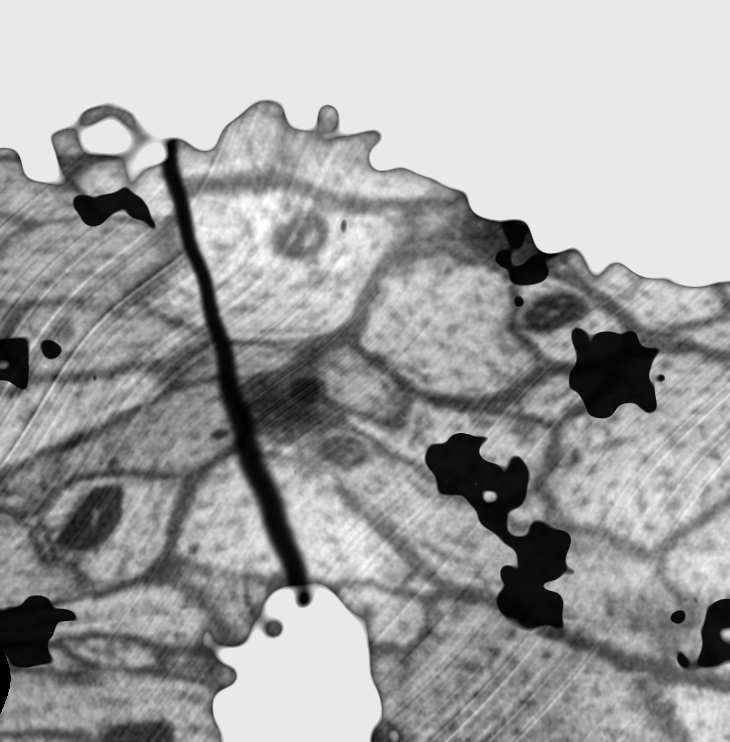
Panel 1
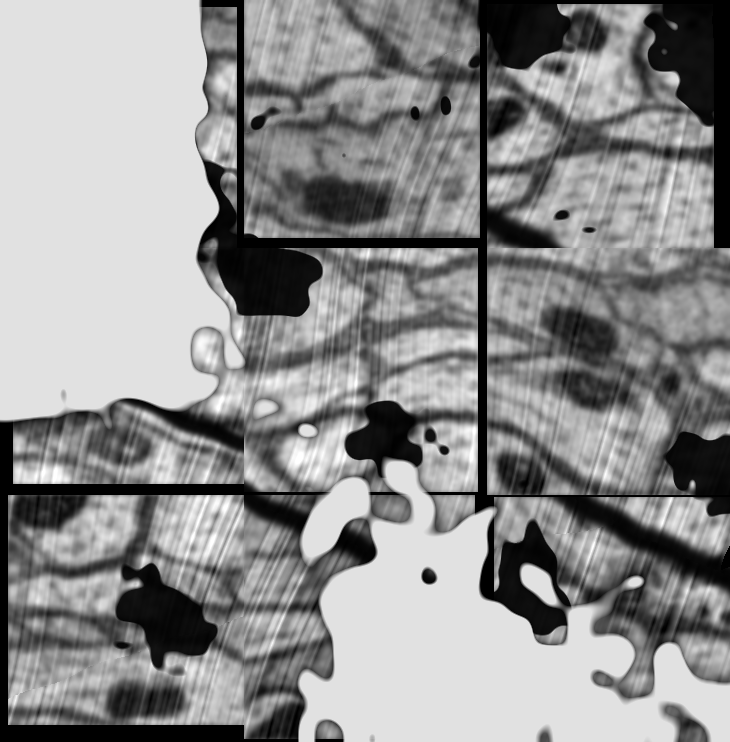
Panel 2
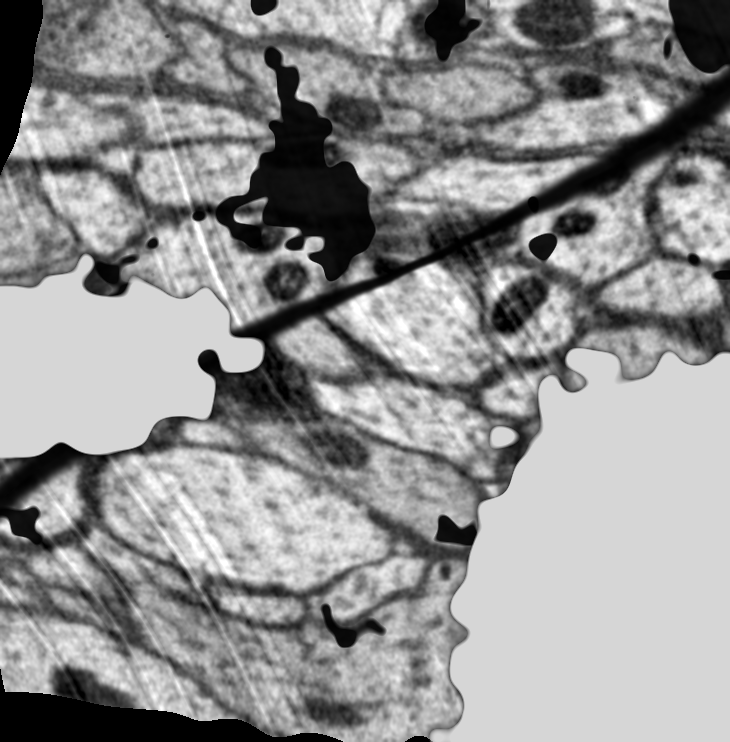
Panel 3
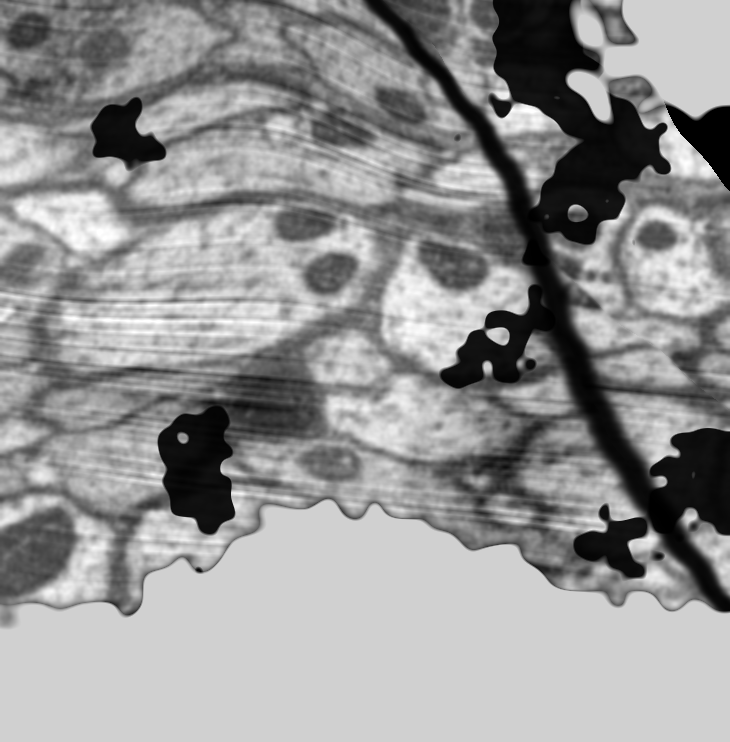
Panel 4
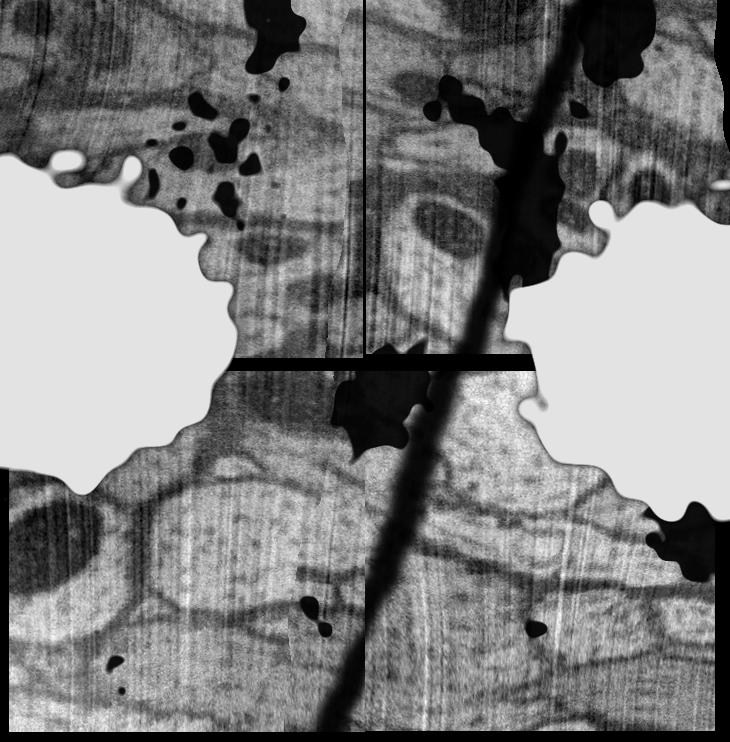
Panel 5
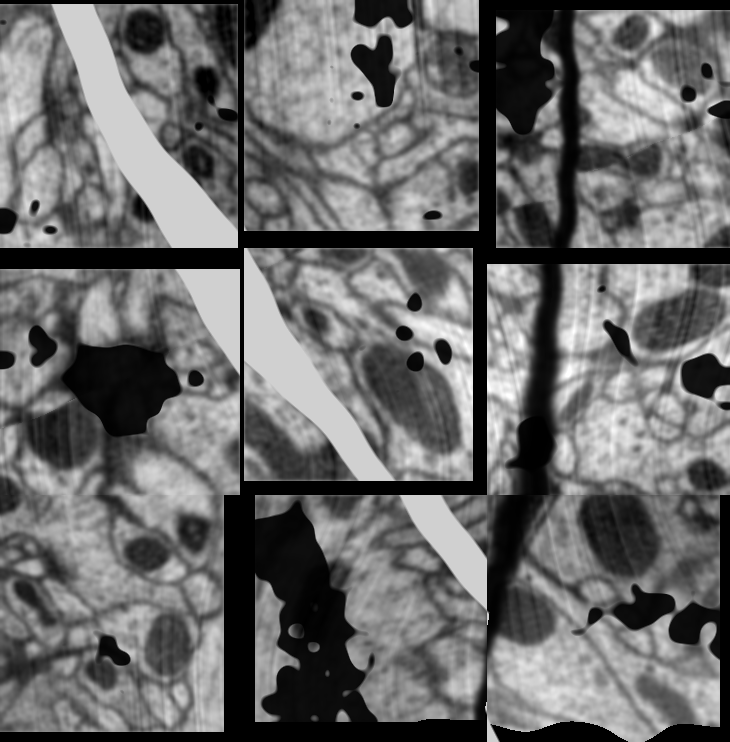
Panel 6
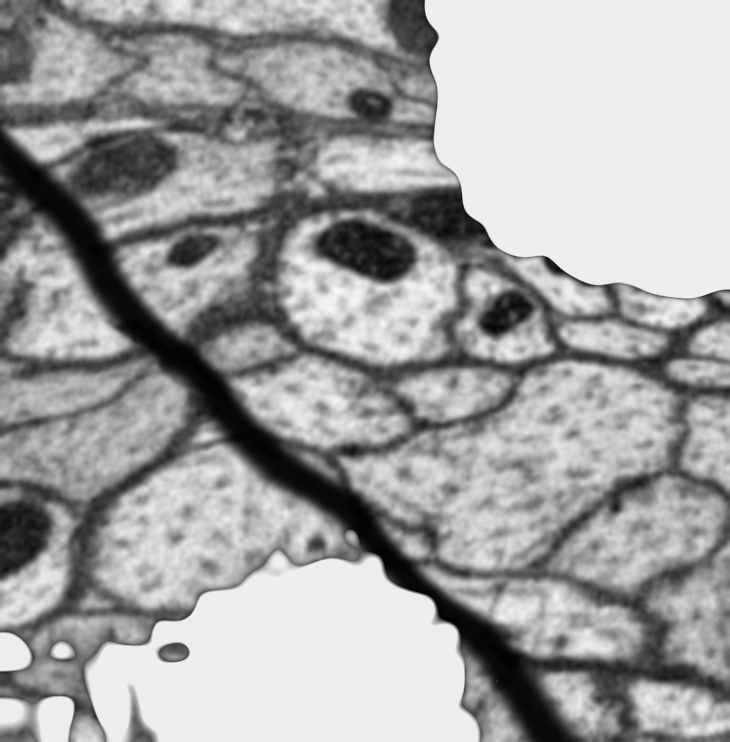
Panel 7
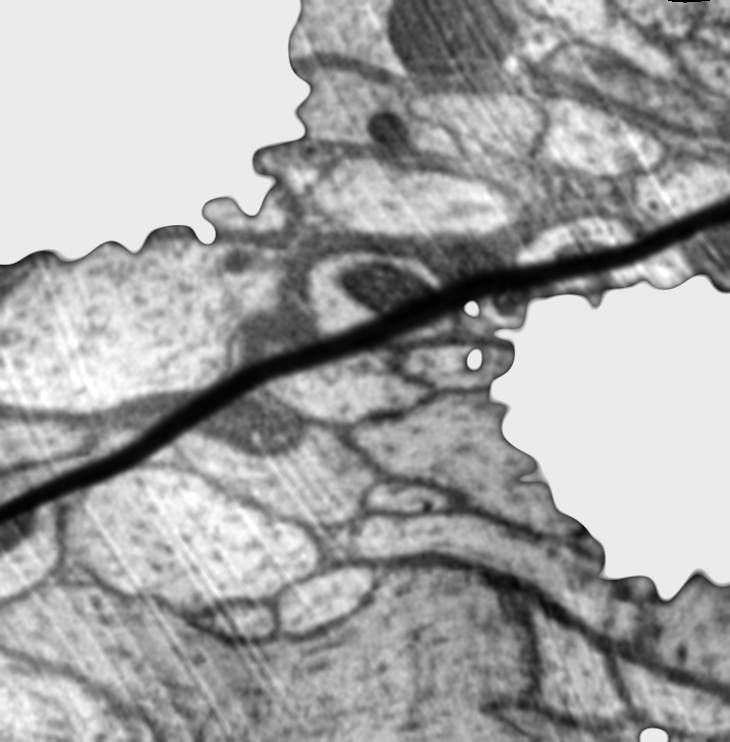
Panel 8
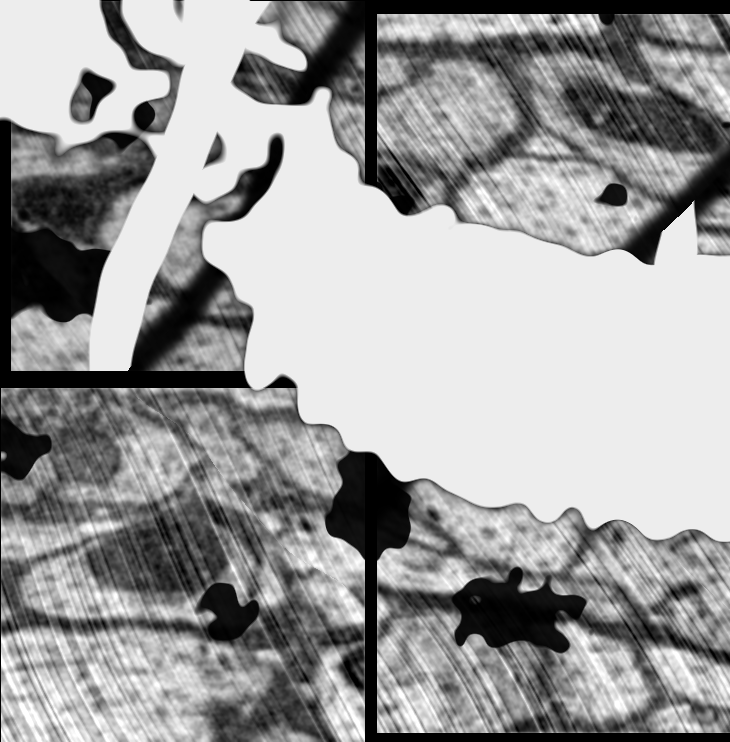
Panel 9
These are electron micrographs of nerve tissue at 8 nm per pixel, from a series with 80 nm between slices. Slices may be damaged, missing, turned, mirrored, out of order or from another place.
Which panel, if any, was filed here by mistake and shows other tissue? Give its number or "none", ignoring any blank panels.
6

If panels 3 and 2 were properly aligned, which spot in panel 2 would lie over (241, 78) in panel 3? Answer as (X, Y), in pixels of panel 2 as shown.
(437, 303)

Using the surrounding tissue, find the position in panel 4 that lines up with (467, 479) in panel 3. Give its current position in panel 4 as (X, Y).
(485, 490)

